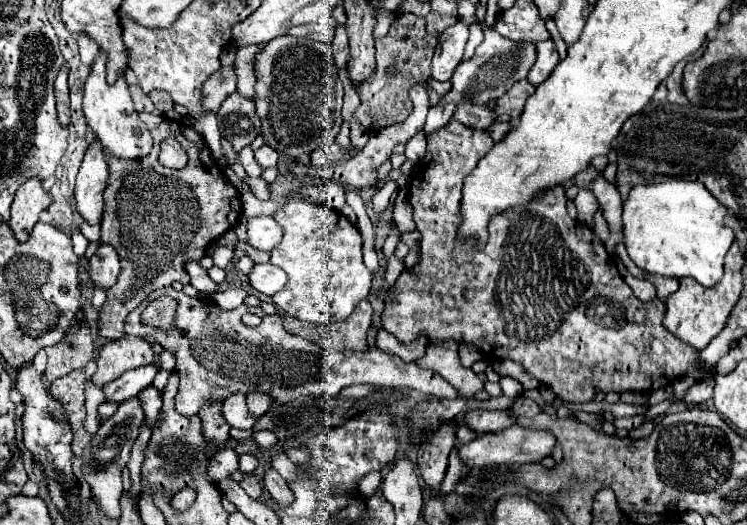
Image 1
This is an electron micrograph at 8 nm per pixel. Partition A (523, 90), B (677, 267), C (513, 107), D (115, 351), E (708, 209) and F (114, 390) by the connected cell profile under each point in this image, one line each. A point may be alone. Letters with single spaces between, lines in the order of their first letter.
A C
B E
D
F

